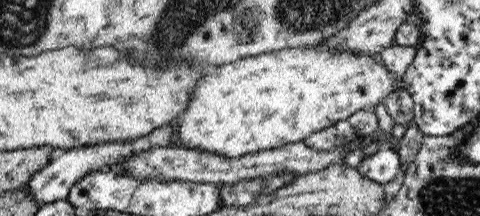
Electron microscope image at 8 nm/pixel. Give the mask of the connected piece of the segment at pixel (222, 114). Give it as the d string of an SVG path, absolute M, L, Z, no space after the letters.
M296 47L245 57L234 63L205 69L203 77L190 93L186 109L174 119L173 145L169 147L228 158L272 151L287 144L304 142L312 133L330 127L356 111L374 107L399 87L400 84L391 79L377 55L332 54L327 49Z

